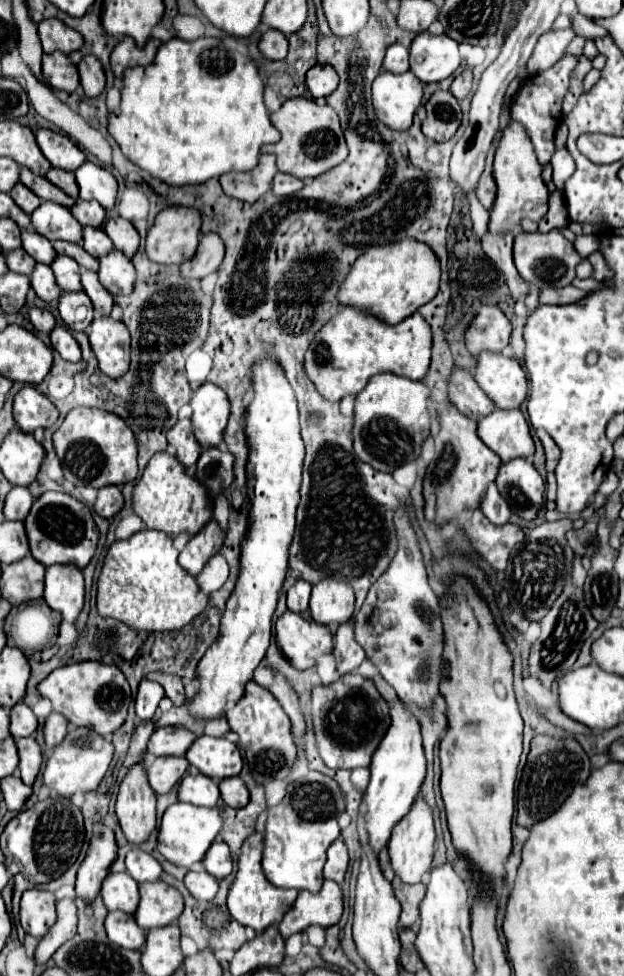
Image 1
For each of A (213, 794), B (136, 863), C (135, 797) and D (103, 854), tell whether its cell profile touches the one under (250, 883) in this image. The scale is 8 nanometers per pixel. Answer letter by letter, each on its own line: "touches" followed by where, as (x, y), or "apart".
A: apart
B: apart
C: apart
D: apart

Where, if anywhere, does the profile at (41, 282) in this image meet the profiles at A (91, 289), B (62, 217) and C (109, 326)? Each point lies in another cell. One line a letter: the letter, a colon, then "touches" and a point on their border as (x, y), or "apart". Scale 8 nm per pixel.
A: apart
B: apart
C: apart

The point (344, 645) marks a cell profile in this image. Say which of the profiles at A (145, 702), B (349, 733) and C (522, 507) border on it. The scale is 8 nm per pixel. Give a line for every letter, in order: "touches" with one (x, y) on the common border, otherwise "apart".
A: apart
B: touches (348, 673)
C: apart

